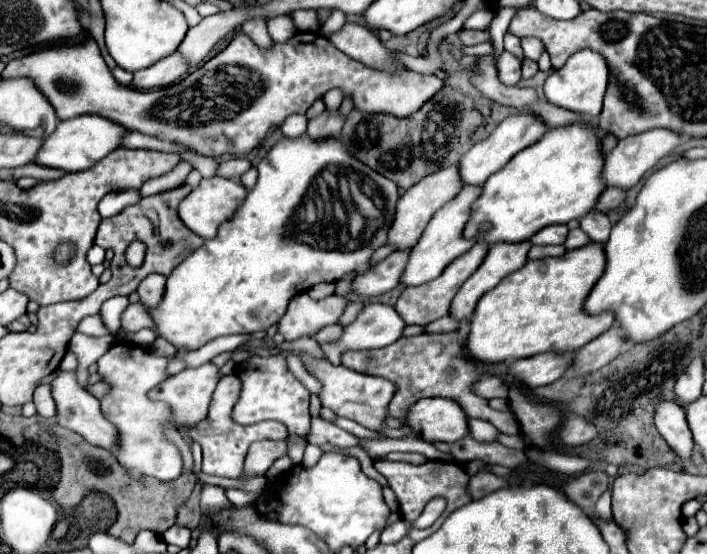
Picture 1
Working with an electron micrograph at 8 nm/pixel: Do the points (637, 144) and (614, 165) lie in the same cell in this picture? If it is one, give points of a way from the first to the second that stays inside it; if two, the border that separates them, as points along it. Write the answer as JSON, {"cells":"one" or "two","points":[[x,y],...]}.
{"cells":"one","points":[[617,153]]}

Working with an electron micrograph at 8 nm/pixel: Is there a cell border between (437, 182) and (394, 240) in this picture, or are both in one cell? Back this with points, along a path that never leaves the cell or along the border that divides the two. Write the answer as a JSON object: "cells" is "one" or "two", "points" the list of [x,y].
{"cells":"one","points":[[415,211]]}

